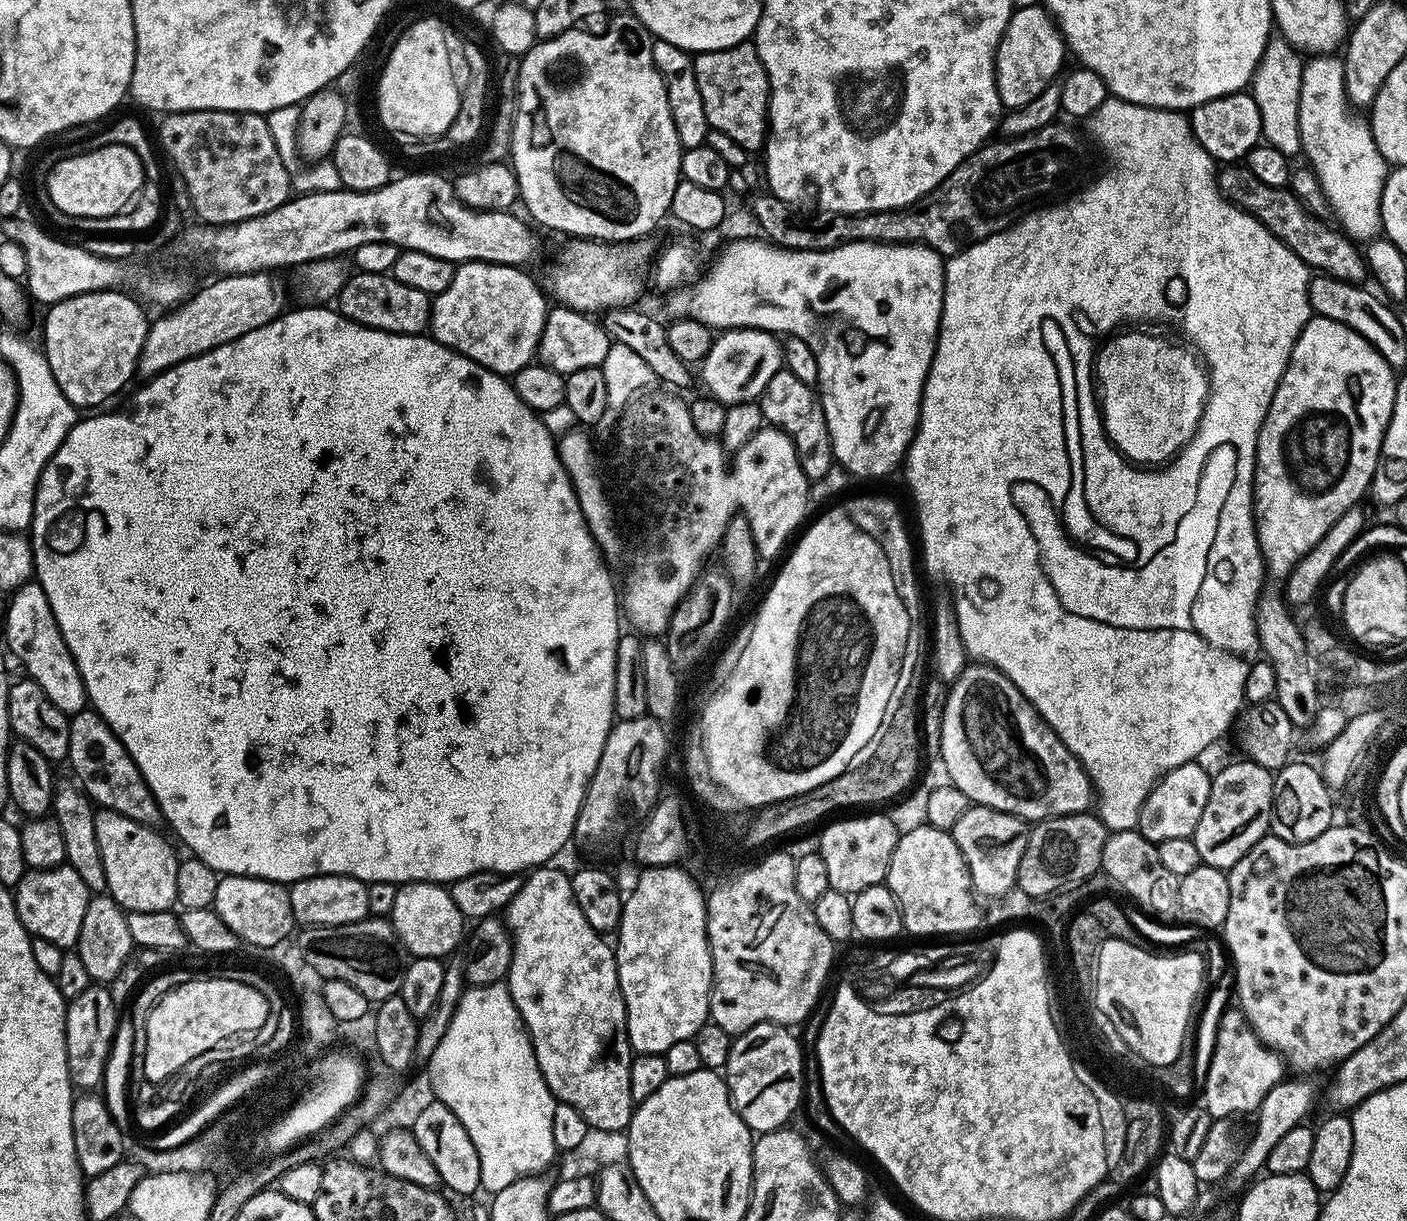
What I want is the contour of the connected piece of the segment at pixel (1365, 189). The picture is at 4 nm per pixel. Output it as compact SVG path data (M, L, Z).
M1316 54L1305 63L1302 70L1302 98L1298 102L1298 130L1303 159L1312 163L1312 172L1337 216L1339 227L1353 241L1371 242L1381 235L1380 199L1384 189L1384 179L1388 177L1390 165L1374 142L1371 123L1360 116L1346 92L1344 62L1336 54Z

